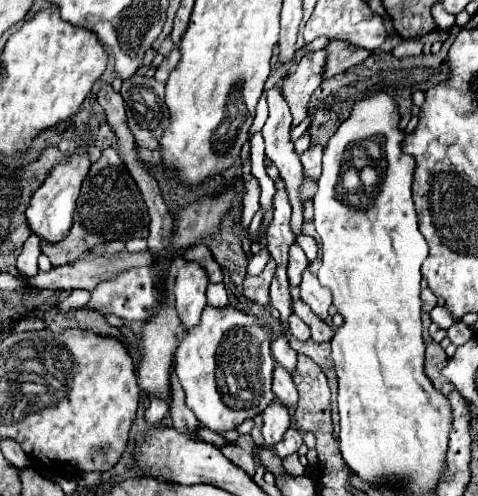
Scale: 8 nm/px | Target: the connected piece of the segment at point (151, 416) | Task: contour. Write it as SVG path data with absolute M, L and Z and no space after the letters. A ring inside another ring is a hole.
M151 395L149 397L149 407L147 407L147 413L145 413L145 417L147 417L147 423L157 423L157 421L161 421L165 415L167 415L167 403L165 401L161 401L159 397L155 397L155 395Z

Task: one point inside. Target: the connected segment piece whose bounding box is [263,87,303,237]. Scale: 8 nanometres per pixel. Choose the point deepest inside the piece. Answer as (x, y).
(278, 147)

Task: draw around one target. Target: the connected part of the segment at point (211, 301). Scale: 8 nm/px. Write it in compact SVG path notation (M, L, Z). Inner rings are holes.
M223 283L207 287L207 305L217 307L217 309L227 305L227 293L225 293L225 285Z

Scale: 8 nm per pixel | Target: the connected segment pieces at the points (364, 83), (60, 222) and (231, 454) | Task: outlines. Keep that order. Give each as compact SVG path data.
M453 27L451 37L443 43L439 53L429 53L429 55L419 55L419 57L405 57L405 59L397 59L391 53L383 53L383 51L375 51L365 63L359 63L355 67L351 67L349 71L343 71L331 79L325 79L319 89L313 91L311 101L309 101L309 109L307 115L311 117L311 125L309 125L309 137L311 143L319 143L323 147L327 147L329 137L337 131L337 127L349 117L355 101L369 97L371 93L387 93L387 95L395 95L393 99L397 99L397 107L399 107L399 129L405 131L409 119L411 119L411 93L413 91L425 91L427 87L433 87L435 83L441 83L449 77L447 71L447 51L453 43L453 39L457 37L457 33L461 31L461 27Z
M77 147L75 155L71 157L69 163L65 165L57 165L51 175L47 177L47 181L35 191L31 205L27 209L27 223L31 233L35 233L39 239L47 241L47 243L57 243L61 239L65 239L65 235L69 235L71 223L73 223L73 211L75 211L75 201L79 197L79 189L81 183L89 171L91 163L87 159L87 149L85 147Z
M241 435L233 447L223 447L221 453L237 467L241 467L247 475L255 475L255 461L253 461L253 455L249 451L249 447L253 447L253 439L251 435Z

